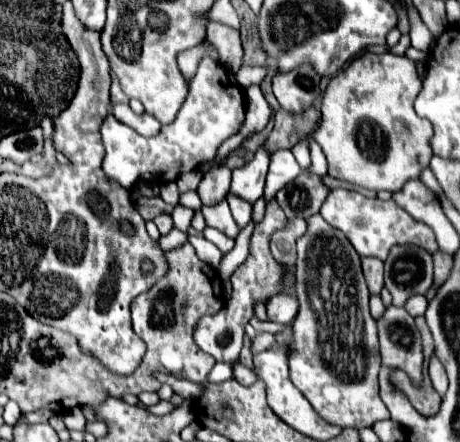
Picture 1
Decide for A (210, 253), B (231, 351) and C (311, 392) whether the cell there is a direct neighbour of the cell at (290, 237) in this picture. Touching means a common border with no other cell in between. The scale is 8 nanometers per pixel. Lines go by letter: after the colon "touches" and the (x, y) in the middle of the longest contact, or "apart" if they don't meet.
A: apart
B: touches (270, 250)
C: touches (296, 242)

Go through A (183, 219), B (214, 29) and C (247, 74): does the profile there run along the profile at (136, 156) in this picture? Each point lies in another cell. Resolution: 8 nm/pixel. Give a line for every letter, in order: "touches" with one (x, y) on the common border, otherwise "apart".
A: apart
B: touches (226, 66)
C: touches (238, 82)

